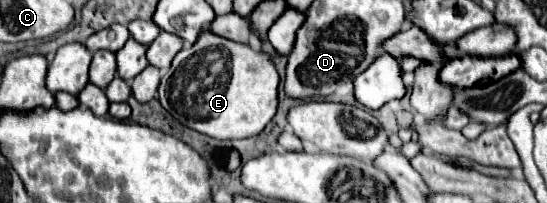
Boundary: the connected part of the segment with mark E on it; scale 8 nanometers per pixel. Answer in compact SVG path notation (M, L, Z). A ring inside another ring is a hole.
M202 30L198 40L190 48L182 48L174 56L170 70L162 76L158 98L162 106L184 126L216 140L236 140L236 138L250 138L260 134L264 126L274 118L278 108L278 84L280 84L280 74L270 54L262 50L256 52L248 44L226 40L210 30Z

